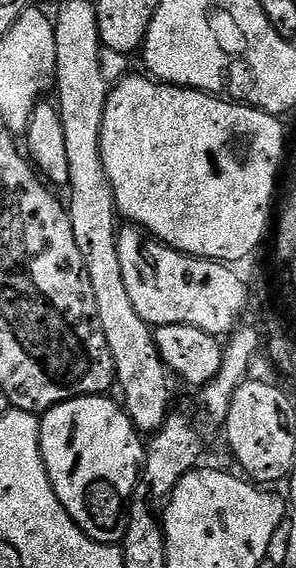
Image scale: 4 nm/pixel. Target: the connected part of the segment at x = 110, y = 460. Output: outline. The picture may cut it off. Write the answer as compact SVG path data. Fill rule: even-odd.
M106 395L102 396L79 396L75 400L70 400L64 404L59 404L56 408L50 408L47 412L42 413L39 422L39 445L41 446L41 454L45 462L45 470L47 476L51 479L51 484L55 487L57 498L61 502L61 506L65 506L65 510L69 510L69 514L73 518L73 522L77 522L77 526L81 531L102 544L118 545L122 541L123 536L127 533L128 508L134 497L135 488L139 485L141 469L143 467L143 457L145 455L145 444L141 439L140 433L137 431L131 419L127 416L126 411L120 405L115 404Z

